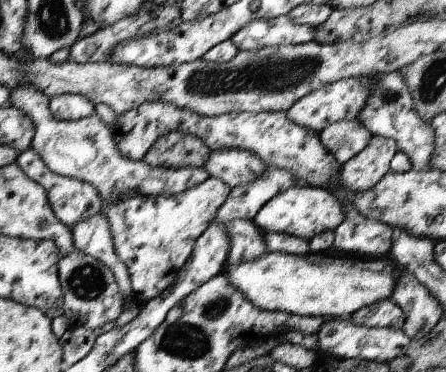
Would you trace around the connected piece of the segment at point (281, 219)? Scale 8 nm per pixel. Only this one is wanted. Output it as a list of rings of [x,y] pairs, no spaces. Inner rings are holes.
[[[291,187],[275,195],[254,218],[254,224],[262,233],[283,233],[311,240],[323,231],[334,231],[343,221],[343,206],[335,195],[321,187]]]

